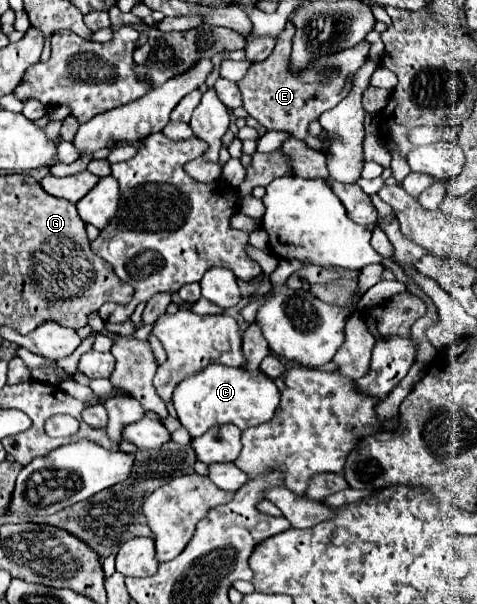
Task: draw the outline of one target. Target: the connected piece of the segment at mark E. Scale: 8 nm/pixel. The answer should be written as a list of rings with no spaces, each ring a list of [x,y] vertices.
[[[287,24],[279,34],[277,44],[269,58],[251,64],[247,74],[237,82],[243,94],[243,108],[267,130],[285,130],[291,136],[303,140],[309,136],[309,124],[319,120],[319,116],[339,104],[351,94],[351,78],[365,64],[371,44],[367,40],[353,48],[345,48],[335,54],[313,58],[303,70],[291,70],[291,44],[295,36],[295,26]]]

